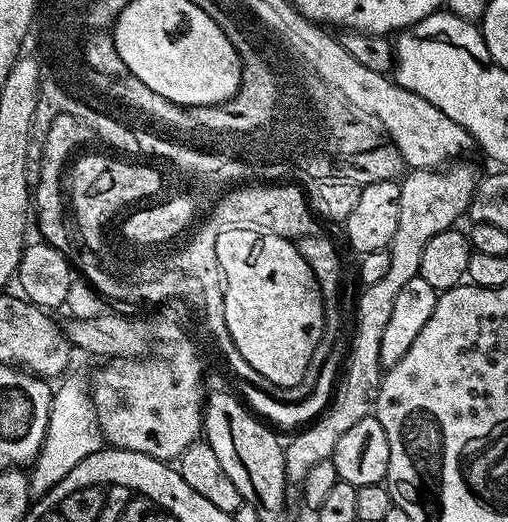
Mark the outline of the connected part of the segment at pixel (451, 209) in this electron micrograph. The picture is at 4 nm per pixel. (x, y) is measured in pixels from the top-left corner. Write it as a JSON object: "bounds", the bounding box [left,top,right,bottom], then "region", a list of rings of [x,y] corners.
{"bounds":[285,163,479,482],"region":[[[453,163],[448,167],[440,169],[409,169],[408,172],[400,178],[399,184],[399,223],[395,227],[393,242],[387,246],[387,252],[391,259],[391,264],[387,267],[387,272],[379,283],[364,286],[360,291],[361,298],[357,301],[357,330],[353,333],[353,350],[348,350],[347,360],[343,365],[343,372],[333,390],[329,404],[320,413],[308,427],[294,432],[293,438],[287,441],[285,450],[285,475],[290,482],[304,482],[305,476],[315,467],[315,463],[327,461],[332,458],[335,451],[335,443],[343,439],[343,434],[350,427],[355,427],[359,419],[370,416],[374,412],[375,402],[377,400],[377,390],[381,387],[381,378],[383,376],[383,366],[381,364],[381,344],[383,343],[383,331],[387,328],[387,319],[391,319],[391,311],[395,307],[395,298],[399,296],[399,291],[407,287],[410,279],[415,279],[421,272],[421,260],[423,259],[423,247],[435,239],[443,231],[454,228],[458,224],[460,217],[464,218],[469,211],[469,204],[473,198],[473,192],[477,189],[479,173],[476,173],[469,165],[465,163]]]}

